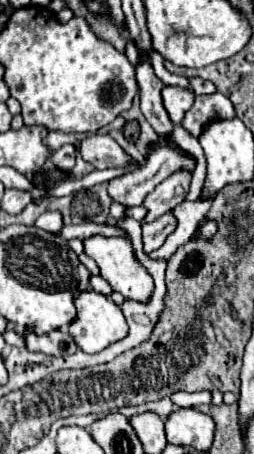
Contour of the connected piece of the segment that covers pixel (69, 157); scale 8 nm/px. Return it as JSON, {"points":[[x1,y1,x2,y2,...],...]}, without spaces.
{"points":[[64,144,62,148,58,148,52,154,52,162,60,168,60,170,72,170,76,164,76,148,72,144]]}

